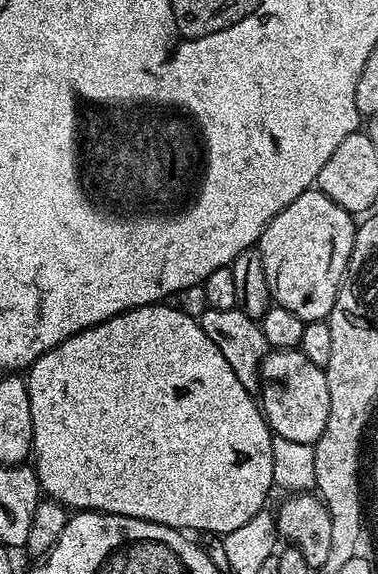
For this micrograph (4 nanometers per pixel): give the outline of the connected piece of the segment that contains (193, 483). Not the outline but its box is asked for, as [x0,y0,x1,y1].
[25,303,273,534]

